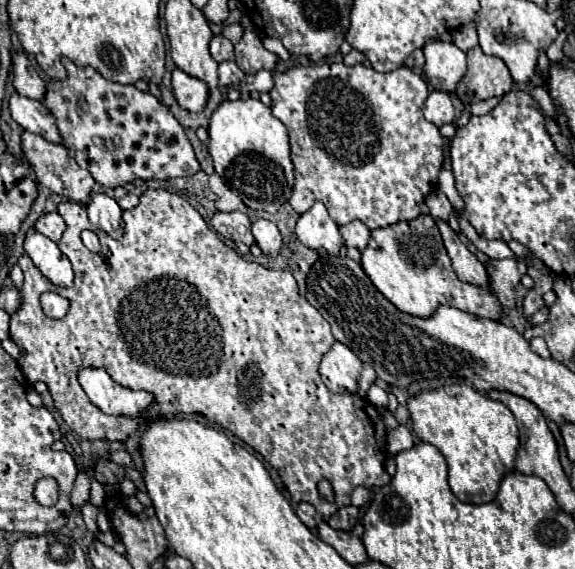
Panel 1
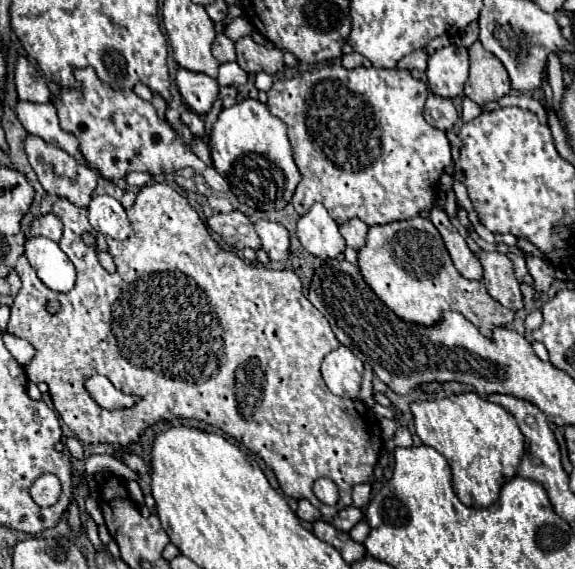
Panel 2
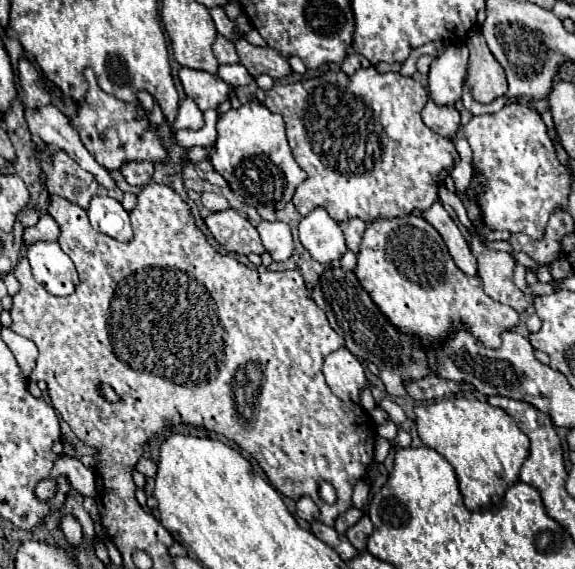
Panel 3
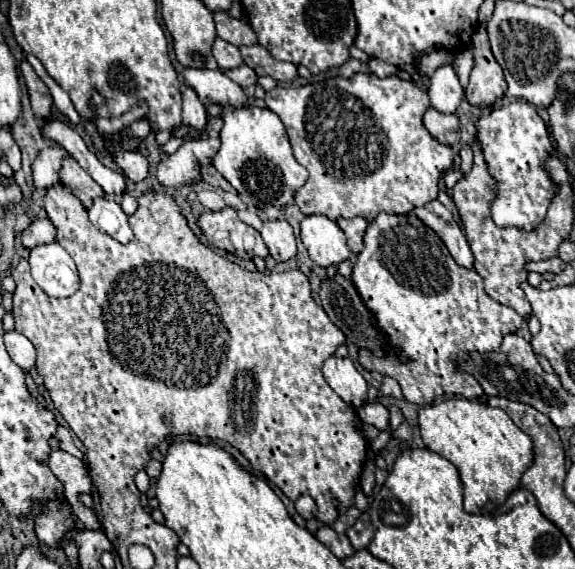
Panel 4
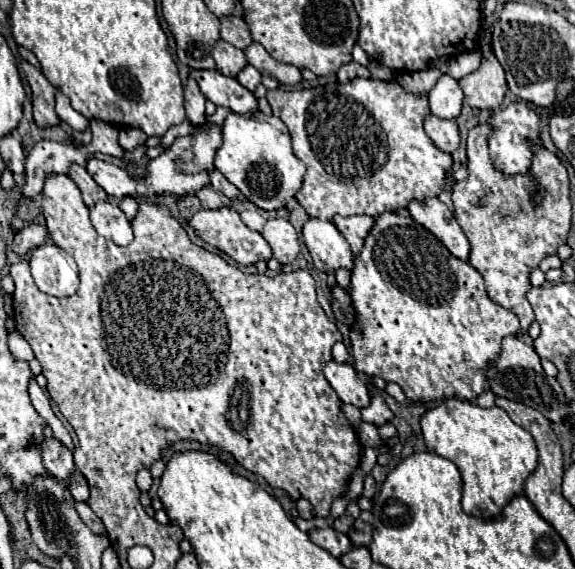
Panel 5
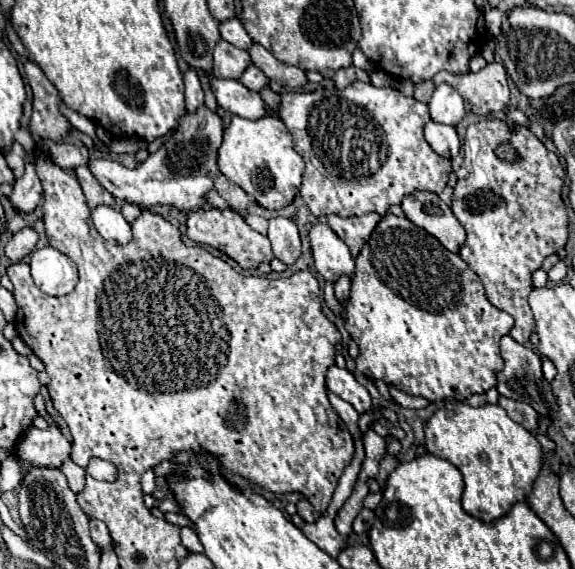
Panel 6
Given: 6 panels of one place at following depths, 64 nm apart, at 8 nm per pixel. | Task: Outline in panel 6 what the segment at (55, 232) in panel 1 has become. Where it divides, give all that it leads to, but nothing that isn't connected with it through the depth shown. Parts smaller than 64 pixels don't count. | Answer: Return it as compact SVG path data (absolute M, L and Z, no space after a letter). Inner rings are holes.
M26 226L10 238L10 242L6 244L6 256L12 262L20 262L34 250L36 242L38 242L38 232L34 228Z

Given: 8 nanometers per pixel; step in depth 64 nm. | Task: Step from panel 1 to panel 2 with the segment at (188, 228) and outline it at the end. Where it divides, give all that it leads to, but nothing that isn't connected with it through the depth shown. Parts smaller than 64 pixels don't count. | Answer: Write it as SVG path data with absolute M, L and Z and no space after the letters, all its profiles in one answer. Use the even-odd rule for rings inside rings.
M152 184L152 186L144 186L140 192L138 192L138 198L134 202L134 206L130 210L126 210L128 214L128 220L130 220L130 226L132 226L132 232L130 236L124 240L124 242L118 242L118 240L112 240L104 234L96 234L96 240L98 240L98 248L100 250L106 250L112 258L114 258L114 264L116 264L116 272L110 274L102 268L102 264L98 262L98 256L92 248L88 248L84 242L82 242L82 234L84 232L92 232L94 234L94 228L90 226L88 222L88 210L86 208L80 208L80 206L74 206L72 202L60 198L54 202L54 208L52 212L62 220L64 224L64 234L58 242L58 246L62 248L62 252L72 260L72 264L76 266L76 286L70 290L70 292L54 292L50 288L46 288L38 278L36 278L36 272L34 268L30 266L28 258L22 256L18 258L16 262L16 272L20 274L20 280L22 280L22 288L20 292L16 294L14 298L14 304L12 304L12 314L10 314L10 322L8 322L8 332L16 338L24 338L28 340L36 354L34 358L30 360L30 364L24 366L24 372L28 376L30 382L38 384L38 382L46 382L48 388L50 388L50 396L52 396L52 402L54 402L54 408L58 410L60 418L68 424L70 430L76 432L78 440L80 442L88 442L88 444L98 444L98 442L112 442L112 444L120 444L120 446L128 446L132 442L138 440L138 436L144 432L144 428L152 426L154 422L158 420L174 420L178 416L182 418L196 418L196 420L204 420L220 430L224 430L226 434L230 434L232 438L236 438L240 444L244 444L246 448L250 448L252 452L256 452L266 464L268 468L276 474L278 482L280 482L280 488L286 496L294 498L294 500L302 500L306 498L308 502L312 502L324 516L324 522L330 522L334 518L336 512L340 512L342 508L350 506L352 504L352 488L356 484L372 484L372 482L380 482L384 484L386 478L384 476L378 476L374 478L374 470L376 470L376 464L378 464L378 458L382 454L382 448L384 448L384 440L382 440L382 428L380 428L380 422L376 418L376 414L360 400L350 400L350 398L340 398L340 396L334 396L332 392L328 392L328 386L324 384L322 376L320 376L320 364L324 360L324 356L328 352L332 352L334 348L340 346L340 342L336 340L328 320L308 302L308 298L302 294L302 284L300 284L300 278L292 272L292 270L270 270L270 268L264 268L260 264L248 264L244 262L242 258L238 258L234 252L230 250L224 250L218 246L218 242L212 240L206 224L200 220L198 212L188 204L188 200L184 196L180 196L174 188L166 186L166 184ZM46 300L58 300L60 302L60 312L58 314L50 314L46 310ZM94 374L104 374L116 388L120 388L122 392L126 394L138 394L140 396L140 402L136 402L134 408L130 410L104 410L100 408L86 392L84 388L84 380L88 376L94 376ZM320 476L326 476L330 478L336 488L338 488L338 494L340 494L340 500L336 506L326 506L322 504L316 496L314 496L314 482L320 478Z

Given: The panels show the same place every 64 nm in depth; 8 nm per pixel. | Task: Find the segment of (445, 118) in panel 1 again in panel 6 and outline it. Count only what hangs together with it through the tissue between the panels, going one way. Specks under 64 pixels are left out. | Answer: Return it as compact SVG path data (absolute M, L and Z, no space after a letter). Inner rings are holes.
M430 120L424 126L424 136L426 136L426 142L432 146L432 150L444 158L452 158L460 150L458 132L454 126Z

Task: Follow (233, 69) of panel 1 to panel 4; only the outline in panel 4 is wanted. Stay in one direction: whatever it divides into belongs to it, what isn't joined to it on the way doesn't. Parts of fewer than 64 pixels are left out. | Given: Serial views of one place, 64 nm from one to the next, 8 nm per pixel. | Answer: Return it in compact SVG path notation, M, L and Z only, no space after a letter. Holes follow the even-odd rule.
M242 64L242 66L238 66L238 68L230 68L230 70L222 70L232 82L236 82L236 84L240 84L242 88L246 88L246 86L252 86L252 84L256 84L256 72L252 72L252 68L248 68L246 64Z

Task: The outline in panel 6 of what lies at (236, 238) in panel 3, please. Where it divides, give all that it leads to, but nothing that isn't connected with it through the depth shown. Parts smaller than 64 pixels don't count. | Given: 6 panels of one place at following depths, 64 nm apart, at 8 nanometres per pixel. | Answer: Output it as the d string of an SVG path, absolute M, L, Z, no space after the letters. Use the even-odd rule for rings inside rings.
M200 208L188 214L188 238L198 242L198 244L208 244L218 248L220 252L224 252L226 256L230 256L234 262L238 262L244 270L254 270L258 268L260 262L270 262L272 256L272 248L270 248L270 240L266 236L262 236L260 232L254 232L244 218L232 210L232 208Z

